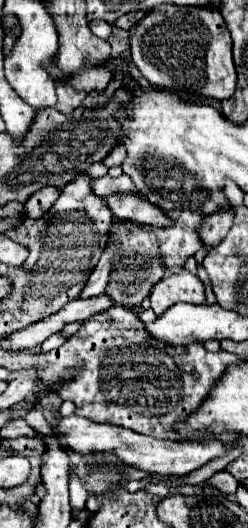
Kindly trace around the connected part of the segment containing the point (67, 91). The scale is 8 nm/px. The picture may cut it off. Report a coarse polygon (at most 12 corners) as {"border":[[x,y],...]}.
{"border":[[56,82],[62,114],[74,112],[86,98],[70,84]]}

